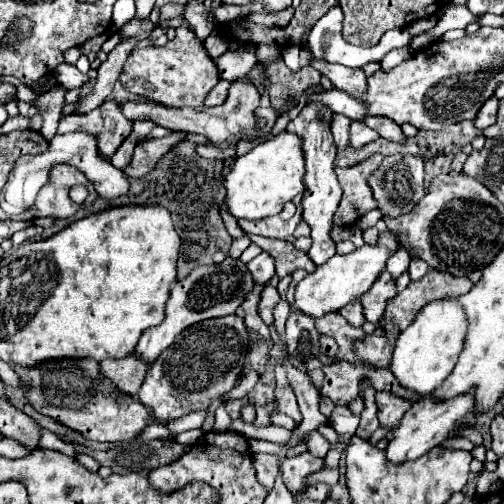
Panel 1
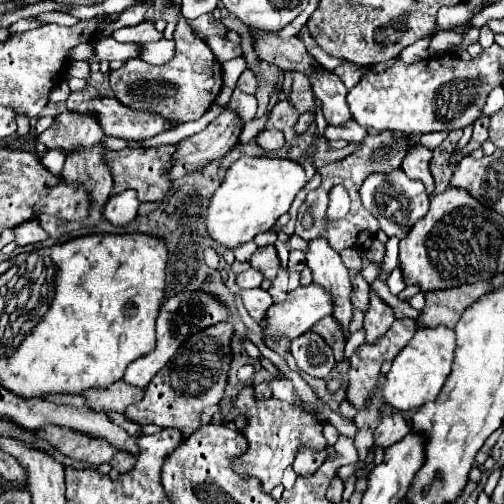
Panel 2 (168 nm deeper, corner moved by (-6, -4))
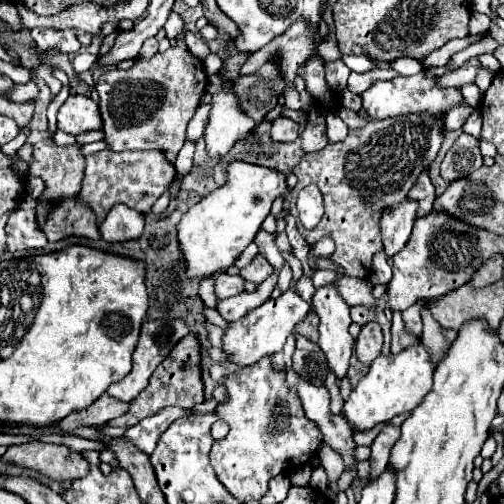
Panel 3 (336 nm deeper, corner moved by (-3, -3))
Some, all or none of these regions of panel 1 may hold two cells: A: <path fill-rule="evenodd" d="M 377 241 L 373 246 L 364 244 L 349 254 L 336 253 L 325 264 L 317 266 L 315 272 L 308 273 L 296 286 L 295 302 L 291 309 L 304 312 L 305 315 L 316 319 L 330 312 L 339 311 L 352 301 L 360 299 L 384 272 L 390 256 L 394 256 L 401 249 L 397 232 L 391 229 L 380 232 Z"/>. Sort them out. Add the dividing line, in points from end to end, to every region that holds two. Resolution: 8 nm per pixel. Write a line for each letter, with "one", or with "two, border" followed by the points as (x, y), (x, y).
A: one

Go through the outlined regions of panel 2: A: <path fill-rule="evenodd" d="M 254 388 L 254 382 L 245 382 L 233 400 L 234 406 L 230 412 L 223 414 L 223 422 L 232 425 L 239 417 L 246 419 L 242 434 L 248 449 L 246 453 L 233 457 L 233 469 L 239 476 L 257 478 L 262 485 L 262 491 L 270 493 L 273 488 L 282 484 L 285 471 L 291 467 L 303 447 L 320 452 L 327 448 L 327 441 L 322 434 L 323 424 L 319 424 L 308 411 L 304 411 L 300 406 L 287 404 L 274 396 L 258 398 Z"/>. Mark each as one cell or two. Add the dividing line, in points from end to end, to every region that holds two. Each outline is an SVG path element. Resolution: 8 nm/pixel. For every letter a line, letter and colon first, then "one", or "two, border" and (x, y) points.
A: one

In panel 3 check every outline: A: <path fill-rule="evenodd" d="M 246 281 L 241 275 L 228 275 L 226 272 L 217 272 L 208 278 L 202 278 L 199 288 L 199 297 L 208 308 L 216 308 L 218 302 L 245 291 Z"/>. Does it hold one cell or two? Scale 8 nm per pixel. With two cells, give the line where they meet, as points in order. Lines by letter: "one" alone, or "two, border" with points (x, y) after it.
A: two, border (220, 273), (213, 282), (214, 292), (219, 300)

